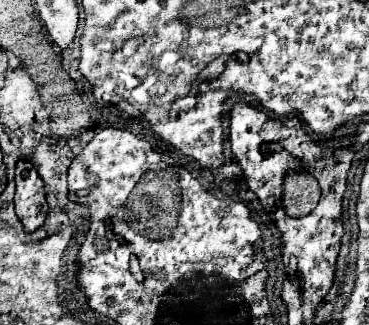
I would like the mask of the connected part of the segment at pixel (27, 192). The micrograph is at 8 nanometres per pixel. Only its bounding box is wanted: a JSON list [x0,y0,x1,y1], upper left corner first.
[16,160,48,232]

